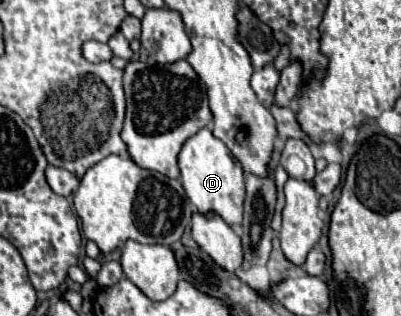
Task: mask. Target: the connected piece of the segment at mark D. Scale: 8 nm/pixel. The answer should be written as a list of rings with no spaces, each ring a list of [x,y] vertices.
[[[202,127],[196,135],[192,135],[178,153],[180,179],[186,189],[188,199],[196,205],[200,213],[214,211],[222,215],[228,225],[236,225],[242,221],[242,205],[244,205],[244,173],[228,151],[228,147],[212,135],[208,127]]]

